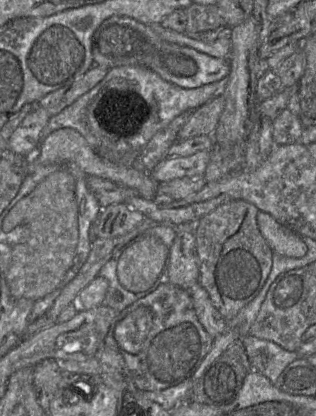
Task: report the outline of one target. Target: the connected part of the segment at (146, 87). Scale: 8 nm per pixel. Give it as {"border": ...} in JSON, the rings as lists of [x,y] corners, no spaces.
{"border":[[[119,66],[108,73],[90,91],[79,97],[60,113],[50,117],[41,133],[41,141],[62,128],[78,131],[95,149],[103,144],[126,143],[135,150],[142,150],[151,138],[166,127],[175,117],[186,111],[194,111],[222,95],[227,81],[205,84],[197,88],[182,88],[165,81],[152,70]]]}

